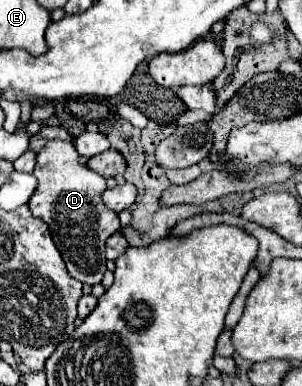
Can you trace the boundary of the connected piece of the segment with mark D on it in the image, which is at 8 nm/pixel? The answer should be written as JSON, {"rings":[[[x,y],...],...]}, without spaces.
{"rings":[[[49,141],[37,155],[33,175],[39,185],[29,201],[29,209],[49,225],[69,275],[87,285],[101,283],[103,273],[107,271],[105,241],[121,229],[119,217],[101,201],[101,193],[107,189],[105,177],[97,175],[87,165],[81,165],[79,153],[69,141]]]}

